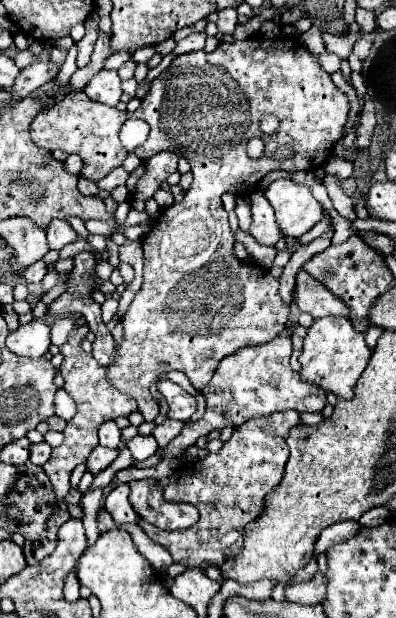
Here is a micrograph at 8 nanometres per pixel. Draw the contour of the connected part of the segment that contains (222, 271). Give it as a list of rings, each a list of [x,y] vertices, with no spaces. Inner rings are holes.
[[[251,36],[243,42],[225,42],[213,52],[189,52],[177,56],[177,76],[169,68],[161,74],[159,80],[151,84],[149,94],[143,98],[141,108],[135,114],[126,114],[115,107],[95,104],[87,100],[83,92],[67,94],[51,110],[43,110],[31,124],[31,140],[49,152],[61,148],[69,154],[79,154],[83,160],[83,170],[79,178],[89,178],[93,182],[105,178],[113,168],[121,166],[127,158],[127,150],[119,140],[119,128],[127,118],[141,118],[151,126],[149,138],[143,146],[133,152],[147,160],[161,150],[179,152],[191,164],[195,176],[191,188],[185,192],[185,200],[163,210],[157,218],[157,224],[143,240],[143,288],[137,292],[135,300],[127,308],[121,324],[123,338],[115,346],[115,356],[107,366],[107,380],[123,394],[131,396],[137,402],[139,412],[147,422],[153,422],[159,414],[159,406],[149,392],[151,382],[169,370],[181,370],[189,376],[191,384],[201,390],[209,384],[211,376],[217,370],[217,364],[237,352],[243,346],[255,346],[273,340],[285,328],[289,306],[279,296],[279,282],[271,276],[267,268],[243,265],[237,256],[233,256],[233,232],[227,222],[227,212],[221,204],[221,194],[249,195],[255,191],[255,184],[269,174],[271,170],[317,170],[325,166],[329,150],[341,140],[345,124],[349,118],[349,98],[335,86],[331,76],[317,66],[317,56],[311,54],[293,38],[267,40],[263,36]],[[265,114],[273,114],[279,120],[279,128],[273,134],[263,134],[259,122]],[[259,136],[265,140],[265,156],[261,160],[251,160],[245,154],[247,140]],[[287,146],[293,150],[293,156],[277,160],[275,150]]]

